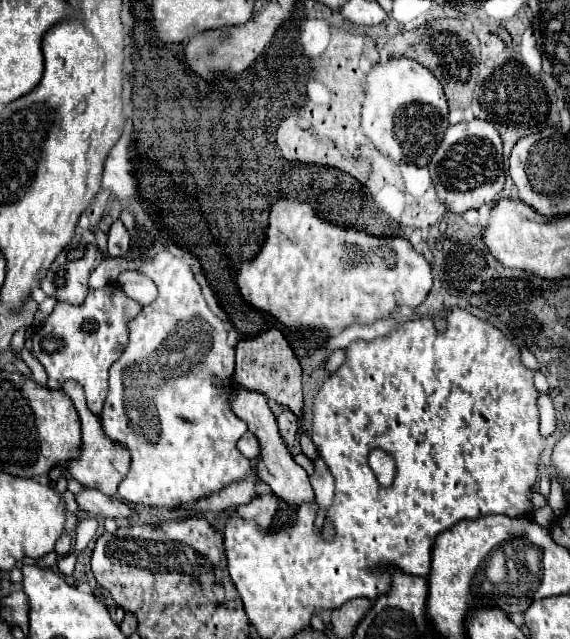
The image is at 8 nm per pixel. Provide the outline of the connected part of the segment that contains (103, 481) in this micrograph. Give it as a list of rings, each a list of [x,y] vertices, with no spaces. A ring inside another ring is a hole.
[[[64,381],[62,383],[62,391],[66,395],[70,395],[78,415],[80,415],[80,423],[82,423],[82,445],[80,445],[80,453],[72,459],[66,461],[66,469],[70,471],[70,475],[82,483],[84,487],[90,489],[98,489],[106,495],[116,495],[118,483],[126,477],[128,469],[130,469],[130,451],[126,449],[126,445],[120,445],[112,439],[106,437],[106,433],[100,427],[100,419],[88,409],[86,405],[86,397],[84,397],[84,389],[76,383],[76,381]]]

